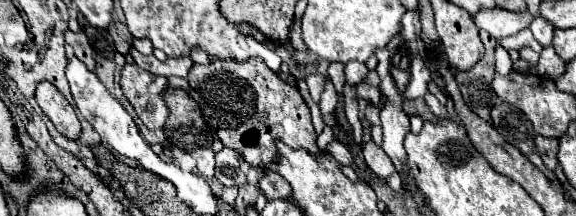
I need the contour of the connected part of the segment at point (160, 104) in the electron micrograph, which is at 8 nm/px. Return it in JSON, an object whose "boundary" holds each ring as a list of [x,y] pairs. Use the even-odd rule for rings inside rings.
{"boundary":[[[126,64],[122,68],[120,86],[128,102],[134,106],[138,118],[150,130],[160,130],[168,118],[168,108],[162,100],[162,90],[166,90],[166,78],[146,72],[136,64]]]}

